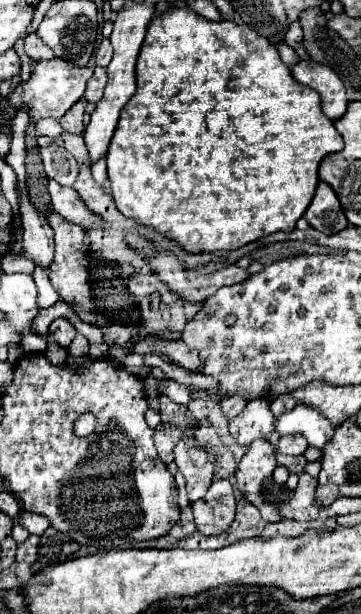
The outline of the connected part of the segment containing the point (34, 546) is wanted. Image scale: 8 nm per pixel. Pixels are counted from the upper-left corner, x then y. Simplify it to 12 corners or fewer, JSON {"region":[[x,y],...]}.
{"region":[[40,536],[18,544],[16,562],[36,562]]}

